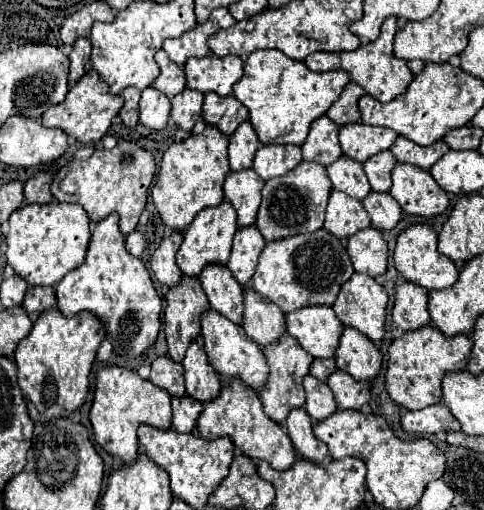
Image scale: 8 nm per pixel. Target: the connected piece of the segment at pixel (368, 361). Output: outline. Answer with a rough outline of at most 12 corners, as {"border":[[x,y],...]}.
{"border":[[345,328],[337,368],[357,382],[381,370],[381,352],[355,328]]}

